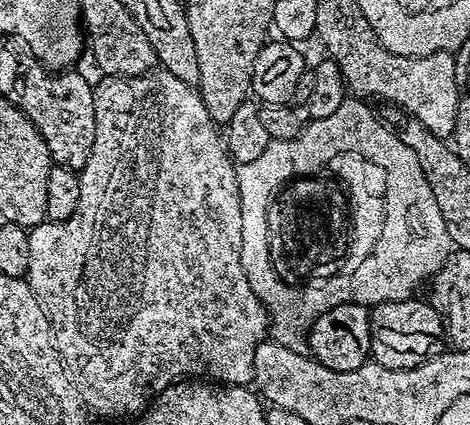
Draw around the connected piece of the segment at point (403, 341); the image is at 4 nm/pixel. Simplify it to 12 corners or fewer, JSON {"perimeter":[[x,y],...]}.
{"perimeter":[[430,300],[370,310],[371,357],[408,369],[444,352],[445,318]]}

